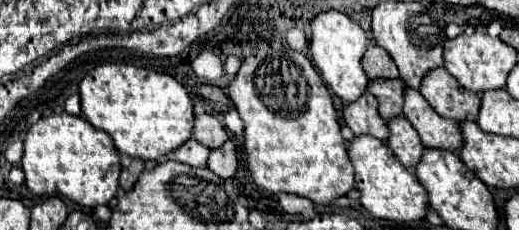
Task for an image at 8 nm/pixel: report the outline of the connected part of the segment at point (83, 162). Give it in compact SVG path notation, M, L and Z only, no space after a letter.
M67 112L55 114L51 118L41 118L33 124L25 136L25 154L23 154L23 172L27 176L27 188L35 196L61 196L69 198L83 208L95 208L99 204L107 206L117 190L119 190L119 174L121 174L121 156L117 148L113 148L113 140L97 128L89 124L83 116L71 116Z

